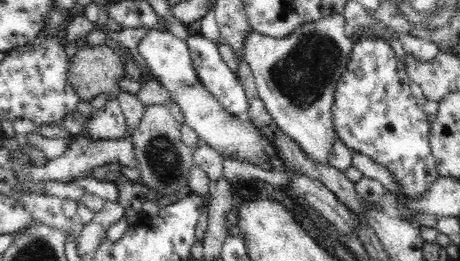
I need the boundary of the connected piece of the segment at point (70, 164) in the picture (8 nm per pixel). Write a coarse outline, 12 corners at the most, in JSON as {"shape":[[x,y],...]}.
{"shape":[[131,135],[80,138],[59,158],[26,169],[35,182],[89,177],[116,162],[138,166]]}

